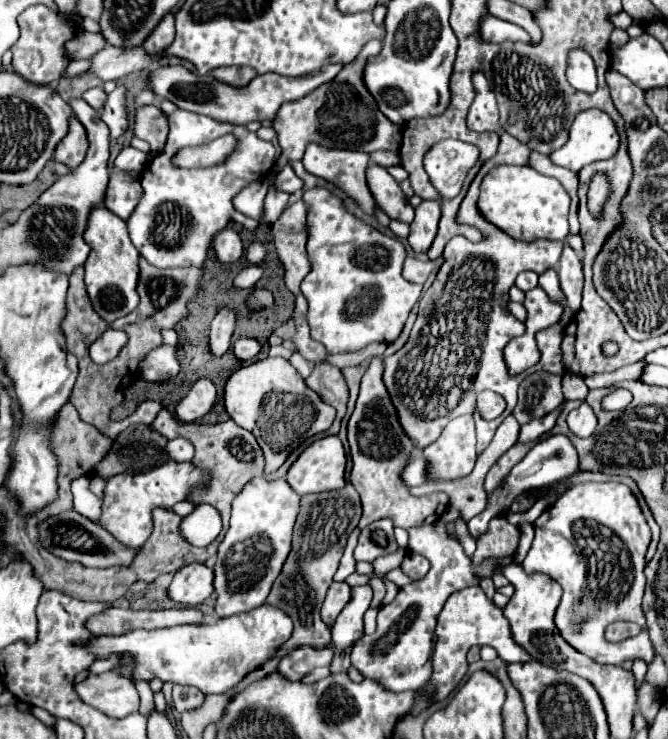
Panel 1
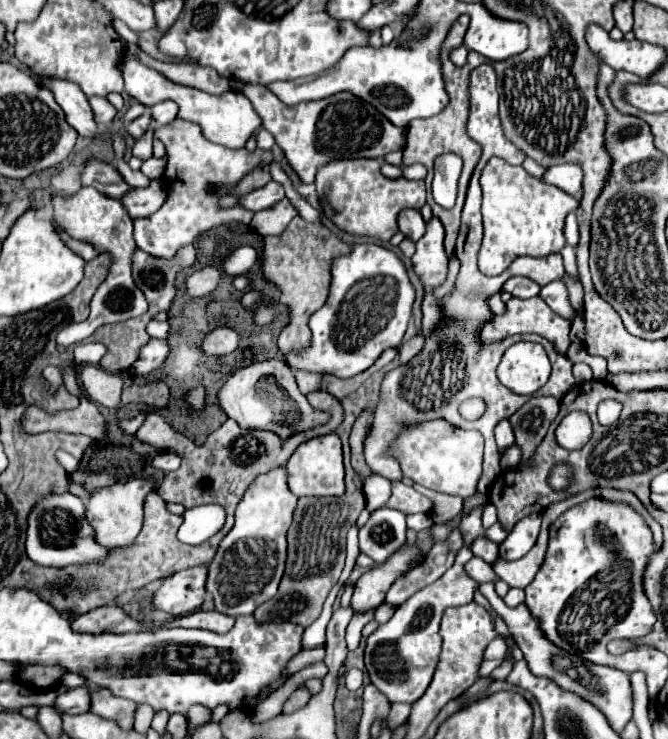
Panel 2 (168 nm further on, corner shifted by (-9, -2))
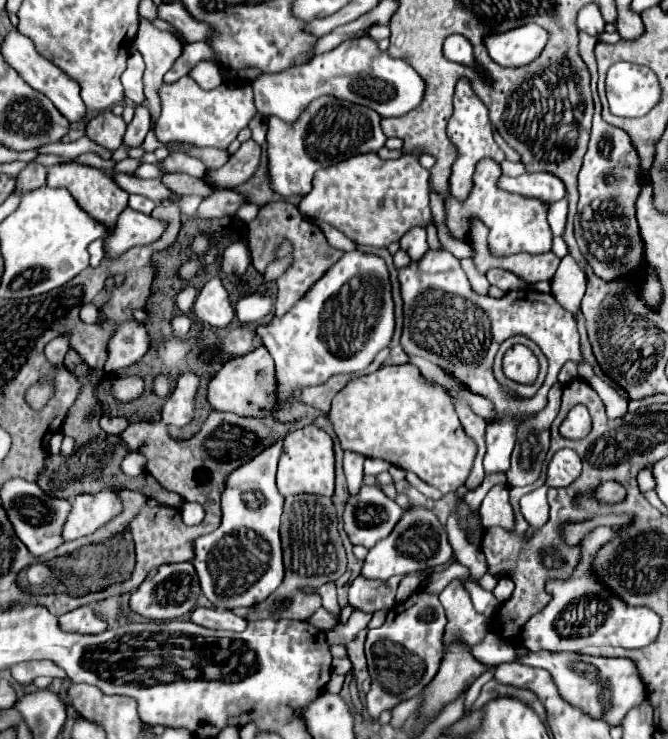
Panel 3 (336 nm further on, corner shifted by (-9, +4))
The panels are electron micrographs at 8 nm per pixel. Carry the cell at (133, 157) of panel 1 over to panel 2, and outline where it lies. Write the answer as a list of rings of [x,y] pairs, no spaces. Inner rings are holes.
[[[150,128],[140,140],[136,140],[136,144],[132,148],[132,156],[140,158],[140,160],[148,160],[152,156],[152,134],[154,134],[154,130]]]

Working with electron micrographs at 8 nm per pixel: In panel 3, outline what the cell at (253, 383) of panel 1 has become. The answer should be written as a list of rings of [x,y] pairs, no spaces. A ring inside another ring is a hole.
[[[264,346],[252,350],[250,354],[244,356],[236,356],[230,358],[218,372],[216,376],[210,380],[208,384],[208,402],[214,410],[220,412],[232,412],[238,416],[254,416],[254,418],[262,418],[262,416],[270,416],[276,408],[274,402],[274,388],[276,388],[276,380],[274,380],[274,362],[270,360],[270,354],[266,352]]]

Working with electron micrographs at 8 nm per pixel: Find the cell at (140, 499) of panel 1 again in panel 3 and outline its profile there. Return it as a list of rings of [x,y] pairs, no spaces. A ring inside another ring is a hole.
[[[106,488],[106,492],[98,492],[98,496],[80,494],[72,500],[72,510],[62,526],[62,538],[74,540],[92,534],[96,528],[120,514],[120,510],[122,502],[114,488]]]

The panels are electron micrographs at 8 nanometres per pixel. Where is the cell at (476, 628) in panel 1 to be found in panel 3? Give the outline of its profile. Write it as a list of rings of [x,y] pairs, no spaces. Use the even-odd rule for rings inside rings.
[[[452,580],[442,590],[440,602],[448,618],[444,644],[450,644],[454,638],[462,638],[472,648],[490,630],[490,620],[472,608],[472,600],[468,590],[464,588],[464,580]]]

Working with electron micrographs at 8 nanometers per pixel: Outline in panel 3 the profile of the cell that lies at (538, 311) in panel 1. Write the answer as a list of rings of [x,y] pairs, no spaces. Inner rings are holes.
[[[428,250],[418,264],[410,264],[398,272],[398,282],[404,302],[404,328],[400,336],[404,352],[408,356],[430,360],[444,372],[456,376],[472,394],[484,396],[494,404],[494,412],[498,416],[486,420],[484,472],[506,472],[510,468],[510,454],[520,422],[544,410],[548,402],[546,394],[558,380],[562,366],[568,360],[576,364],[582,360],[580,338],[572,312],[562,308],[552,294],[540,294],[532,286],[510,290],[502,298],[480,296],[472,290],[464,270],[460,268],[460,260],[456,260],[448,250]],[[516,334],[534,340],[548,358],[546,380],[530,398],[522,398],[514,390],[504,388],[492,372],[498,346]]]

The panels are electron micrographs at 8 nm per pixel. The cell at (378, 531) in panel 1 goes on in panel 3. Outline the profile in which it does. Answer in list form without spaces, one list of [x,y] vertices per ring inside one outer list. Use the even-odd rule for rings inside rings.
[[[362,484],[358,494],[348,494],[342,522],[352,544],[372,548],[402,516],[402,508],[380,488]]]

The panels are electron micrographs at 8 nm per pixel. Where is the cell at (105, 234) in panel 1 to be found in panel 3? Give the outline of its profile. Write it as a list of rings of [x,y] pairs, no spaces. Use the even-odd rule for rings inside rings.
[[[66,160],[66,162],[60,162],[60,164],[54,164],[50,170],[48,170],[48,186],[52,188],[66,188],[74,198],[76,202],[86,210],[90,212],[92,218],[104,222],[108,226],[108,232],[114,228],[116,224],[116,218],[120,216],[120,212],[128,206],[128,192],[124,192],[116,182],[114,178],[110,178],[108,174],[104,174],[102,170],[98,168],[92,168],[92,166],[86,166],[86,164],[80,164],[76,160]]]

